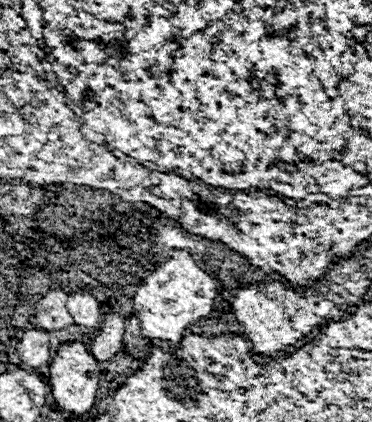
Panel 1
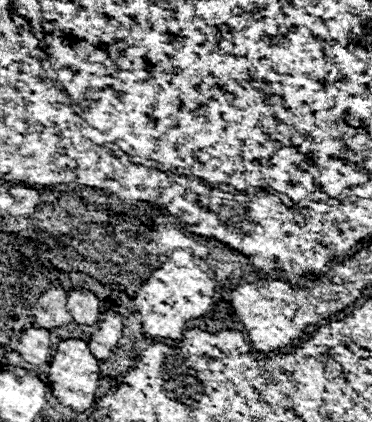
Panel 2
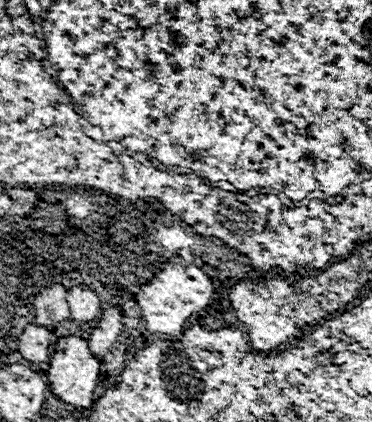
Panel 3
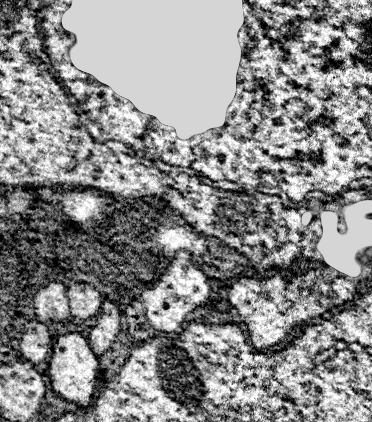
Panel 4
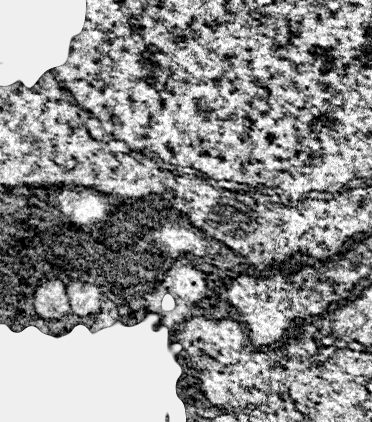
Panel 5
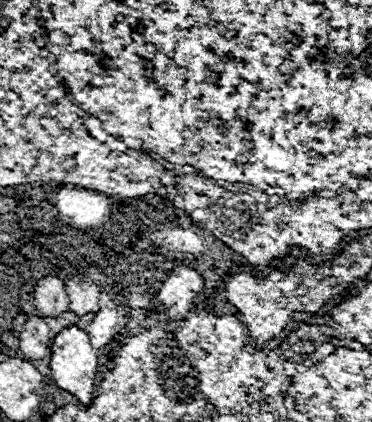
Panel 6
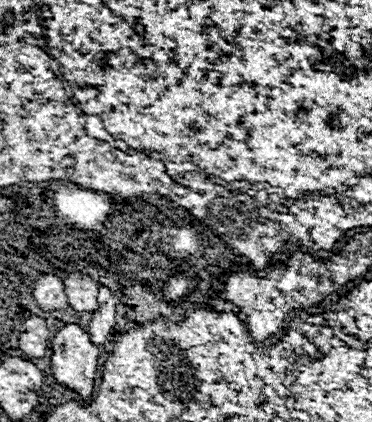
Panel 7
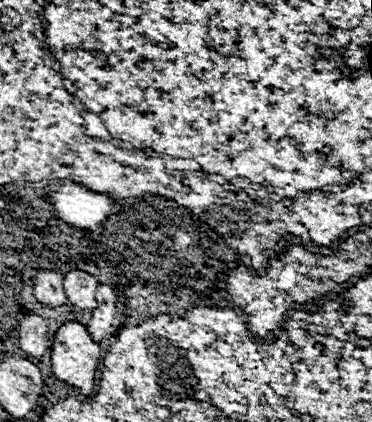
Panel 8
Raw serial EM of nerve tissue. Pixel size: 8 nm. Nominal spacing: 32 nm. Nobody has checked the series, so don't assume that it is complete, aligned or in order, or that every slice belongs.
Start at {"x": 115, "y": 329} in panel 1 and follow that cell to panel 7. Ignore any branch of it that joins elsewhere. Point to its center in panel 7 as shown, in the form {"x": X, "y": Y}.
{"x": 100, "y": 330}

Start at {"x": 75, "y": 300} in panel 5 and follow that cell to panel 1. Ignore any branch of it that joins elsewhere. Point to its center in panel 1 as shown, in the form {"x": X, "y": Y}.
{"x": 86, "y": 310}

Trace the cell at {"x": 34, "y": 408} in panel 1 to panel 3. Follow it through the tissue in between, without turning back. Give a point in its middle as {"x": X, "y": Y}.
{"x": 18, "y": 393}

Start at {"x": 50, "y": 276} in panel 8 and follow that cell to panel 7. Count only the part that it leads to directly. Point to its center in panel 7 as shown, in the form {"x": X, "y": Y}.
{"x": 49, "y": 291}

